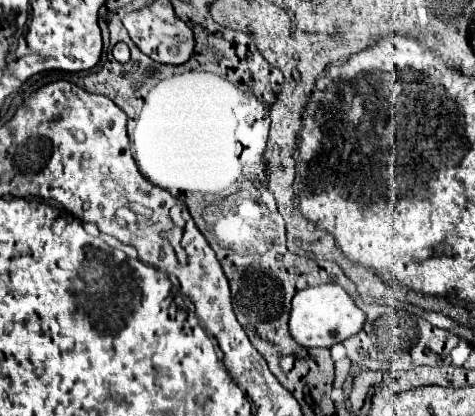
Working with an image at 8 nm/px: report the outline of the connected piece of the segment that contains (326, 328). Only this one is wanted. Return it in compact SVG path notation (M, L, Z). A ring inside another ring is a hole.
M318 285L298 291L292 299L290 333L302 347L332 347L362 331L366 315L340 285Z

